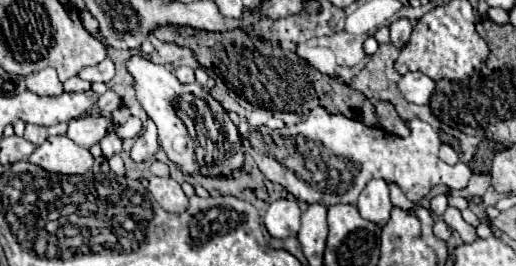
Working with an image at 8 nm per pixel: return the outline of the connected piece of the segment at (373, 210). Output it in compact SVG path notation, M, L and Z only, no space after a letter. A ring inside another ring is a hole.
M371 180L357 200L359 214L377 226L385 226L391 216L391 208L389 186L383 180Z

